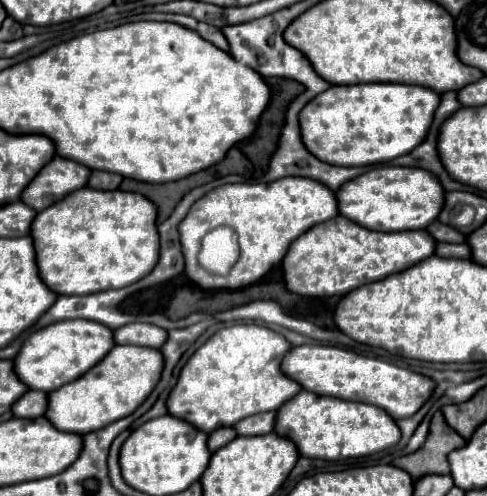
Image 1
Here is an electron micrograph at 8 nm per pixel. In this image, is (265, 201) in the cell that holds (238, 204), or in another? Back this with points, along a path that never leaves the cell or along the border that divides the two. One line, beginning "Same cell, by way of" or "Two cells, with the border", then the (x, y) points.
Same cell, by way of (252, 209)

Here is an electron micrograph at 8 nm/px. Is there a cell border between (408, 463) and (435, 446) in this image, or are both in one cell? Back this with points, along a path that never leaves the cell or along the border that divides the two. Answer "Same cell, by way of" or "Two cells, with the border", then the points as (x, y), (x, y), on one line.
Same cell, by way of (427, 463)

